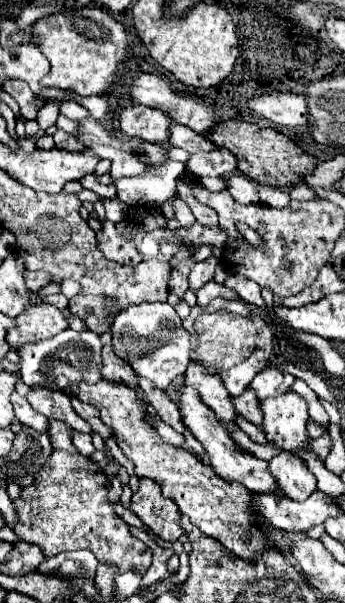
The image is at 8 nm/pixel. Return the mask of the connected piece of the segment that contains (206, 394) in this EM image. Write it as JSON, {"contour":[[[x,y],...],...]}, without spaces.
{"contour":[[[190,362],[184,384],[198,390],[204,404],[208,404],[222,422],[234,422],[240,416],[232,404],[232,398],[226,390],[222,378],[214,372],[208,372],[202,364]]]}

